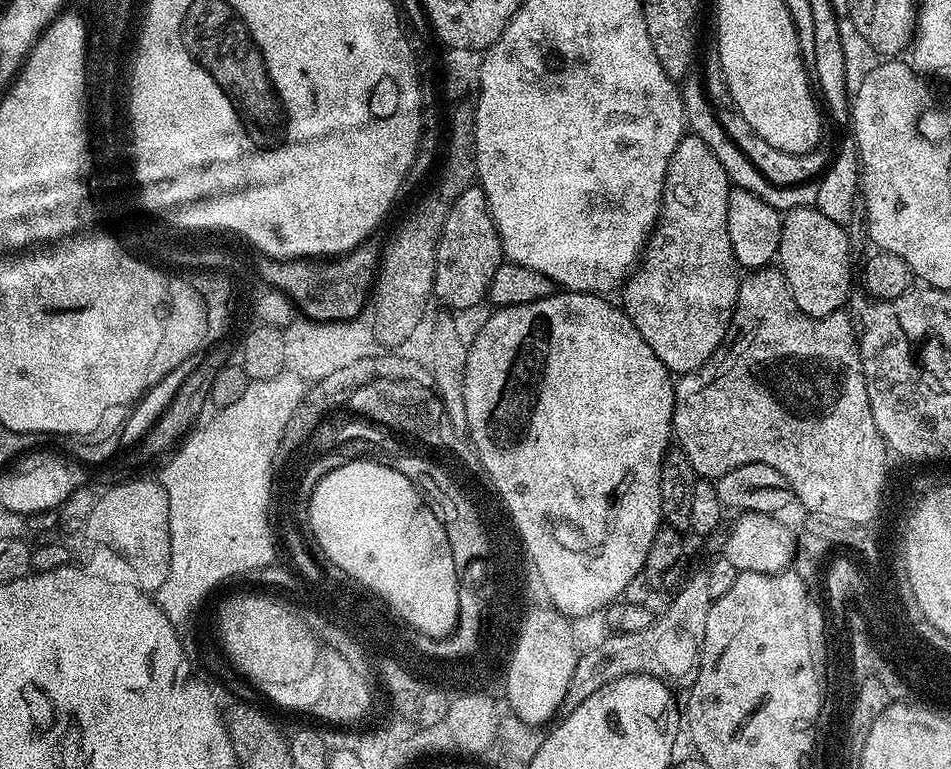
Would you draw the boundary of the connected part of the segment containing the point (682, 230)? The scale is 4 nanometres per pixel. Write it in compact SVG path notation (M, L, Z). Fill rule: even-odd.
M685 134L670 158L670 166L664 183L664 206L648 247L623 289L624 313L634 322L638 334L646 338L646 346L658 354L658 358L673 374L693 372L701 368L720 348L732 327L732 313L736 311L736 299L742 279L742 269L734 258L730 246L730 230L727 229L727 210L733 185L728 179L722 162L714 158L714 150L702 142L702 138Z

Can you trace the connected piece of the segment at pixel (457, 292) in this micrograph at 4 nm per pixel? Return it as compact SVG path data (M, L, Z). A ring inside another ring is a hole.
M478 186L462 190L450 206L436 247L436 273L432 287L435 299L445 300L452 308L472 308L487 297L488 287L504 260L500 235L492 221L486 194Z

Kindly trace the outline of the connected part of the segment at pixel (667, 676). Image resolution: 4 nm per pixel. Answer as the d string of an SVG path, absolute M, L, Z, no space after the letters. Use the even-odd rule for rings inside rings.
M693 571L690 579L671 597L672 605L660 612L655 624L637 632L609 634L601 644L579 653L570 686L566 686L563 711L573 712L594 690L602 690L623 676L653 676L681 690L691 688L698 678L702 642L706 638L706 618L714 597L710 594L707 571Z

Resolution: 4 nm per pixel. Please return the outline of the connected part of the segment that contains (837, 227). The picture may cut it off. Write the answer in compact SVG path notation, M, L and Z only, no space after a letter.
M815 206L807 208L791 208L783 213L782 242L778 267L784 273L786 282L794 294L794 302L808 316L822 318L841 311L849 303L853 295L852 289L852 244L848 241L848 228L843 224L831 221L825 214L819 212Z

